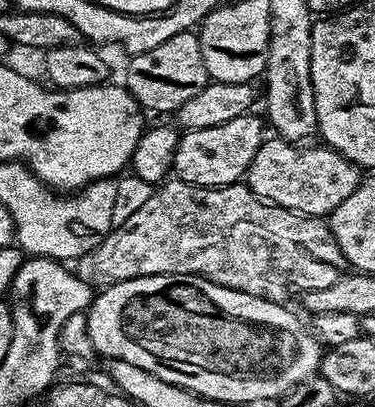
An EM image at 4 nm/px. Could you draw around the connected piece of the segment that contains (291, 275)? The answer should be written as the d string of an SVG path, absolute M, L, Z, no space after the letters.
M167 179L153 190L150 199L145 200L141 208L137 208L128 221L122 227L110 230L110 233L97 245L90 253L85 253L80 259L81 264L94 265L84 273L87 281L94 287L105 287L115 285L128 279L136 279L144 275L196 275L216 283L220 287L228 287L236 291L244 291L248 295L256 295L260 299L268 299L279 303L289 302L290 289L297 291L316 291L324 287L332 287L344 275L342 265L347 264L346 256L340 251L336 239L332 235L329 224L321 217L306 217L302 213L294 213L291 209L285 209L279 205L272 205L261 201L245 183L235 183L232 185L219 185L211 187L208 185L193 185L184 183L177 179Z

